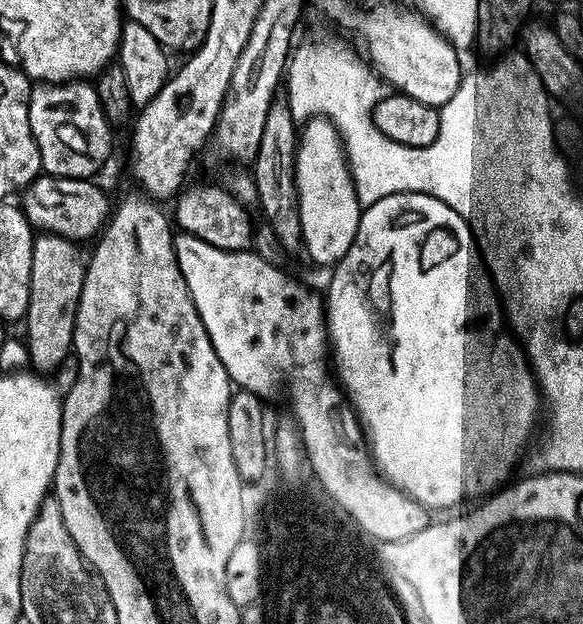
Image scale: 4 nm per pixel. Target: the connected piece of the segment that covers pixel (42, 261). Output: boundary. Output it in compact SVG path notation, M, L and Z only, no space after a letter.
M38 234L34 238L24 343L29 367L38 374L50 374L65 356L71 355L74 346L74 314L88 263L78 248L81 247L75 241L62 236Z

